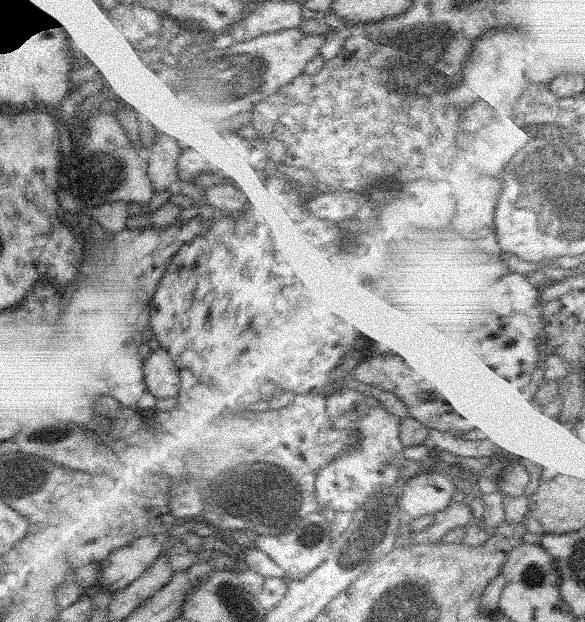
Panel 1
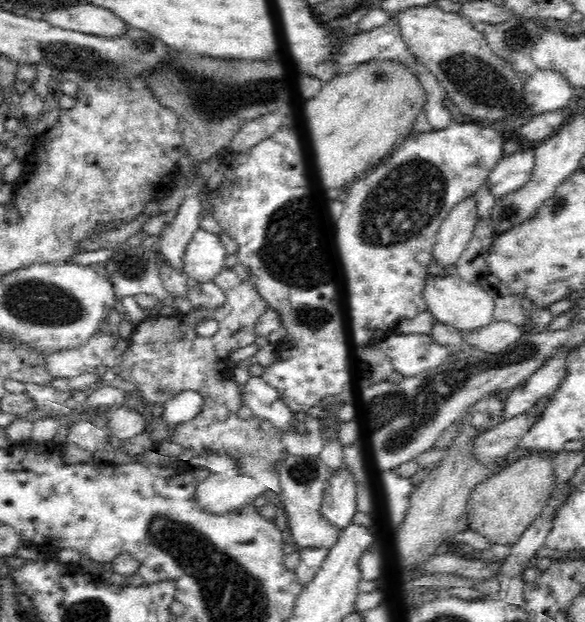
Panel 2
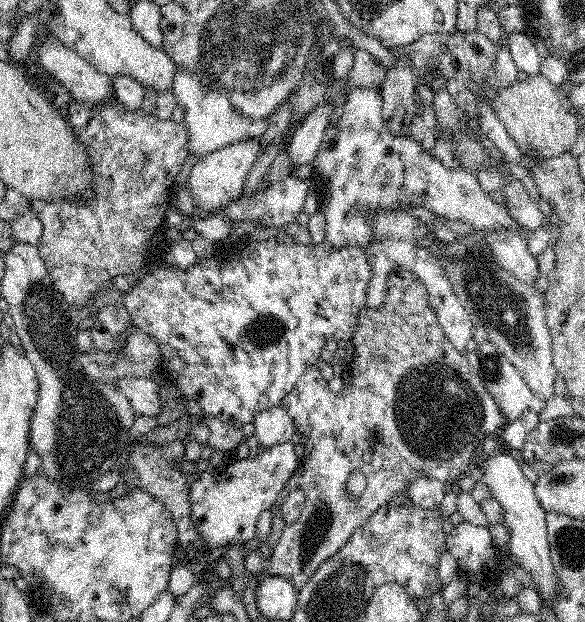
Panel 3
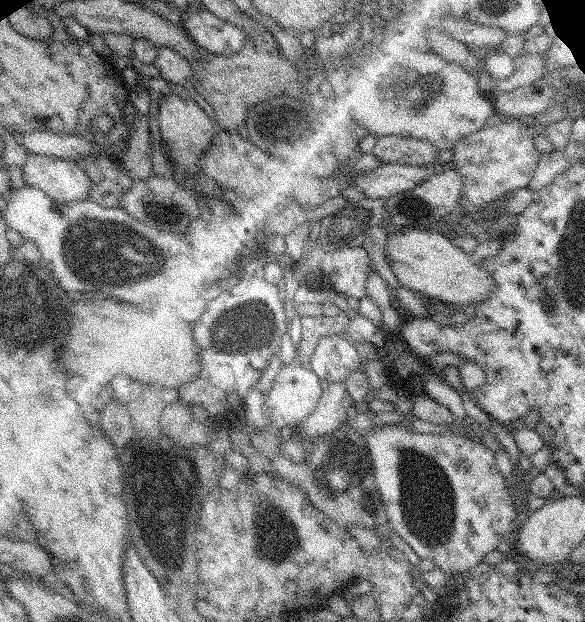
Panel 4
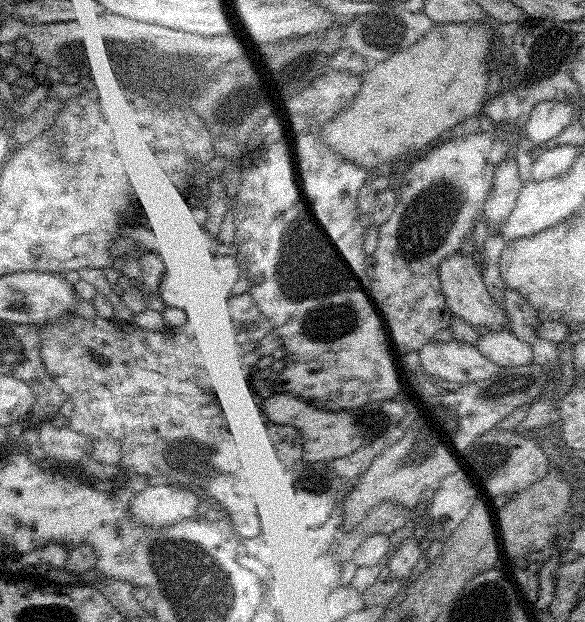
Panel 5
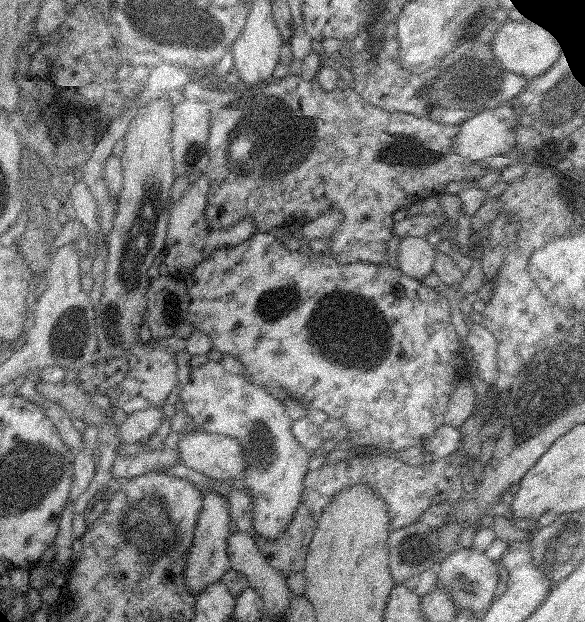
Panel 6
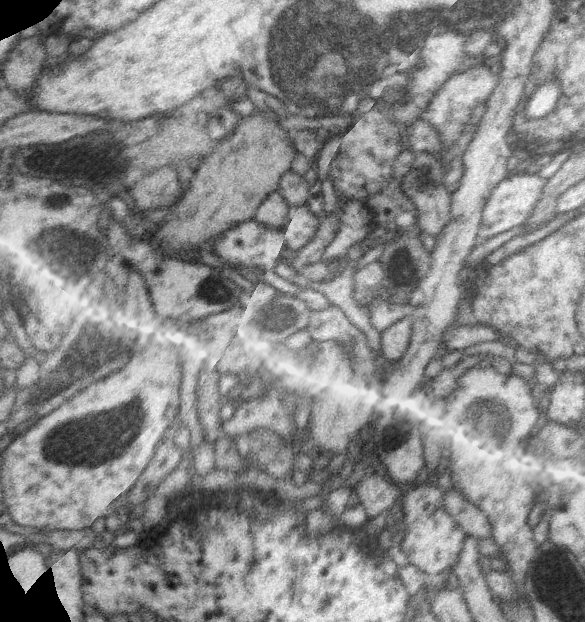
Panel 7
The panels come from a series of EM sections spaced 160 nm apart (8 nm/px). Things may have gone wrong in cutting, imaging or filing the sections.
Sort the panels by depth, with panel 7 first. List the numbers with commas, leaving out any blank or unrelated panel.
7, 4, 2, 5, 6, 3, 1

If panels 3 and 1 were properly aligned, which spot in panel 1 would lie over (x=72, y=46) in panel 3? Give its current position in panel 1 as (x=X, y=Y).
(x=481, y=15)

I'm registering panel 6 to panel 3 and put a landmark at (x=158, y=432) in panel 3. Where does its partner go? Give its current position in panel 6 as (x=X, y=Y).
(x=500, y=340)

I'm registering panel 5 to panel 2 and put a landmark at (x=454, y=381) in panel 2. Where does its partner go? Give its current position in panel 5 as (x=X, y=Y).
(x=485, y=395)

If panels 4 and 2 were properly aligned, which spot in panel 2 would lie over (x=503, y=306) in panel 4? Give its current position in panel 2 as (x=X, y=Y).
(x=211, y=481)

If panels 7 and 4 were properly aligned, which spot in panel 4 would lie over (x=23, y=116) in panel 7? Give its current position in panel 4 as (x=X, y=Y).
(x=111, y=567)

